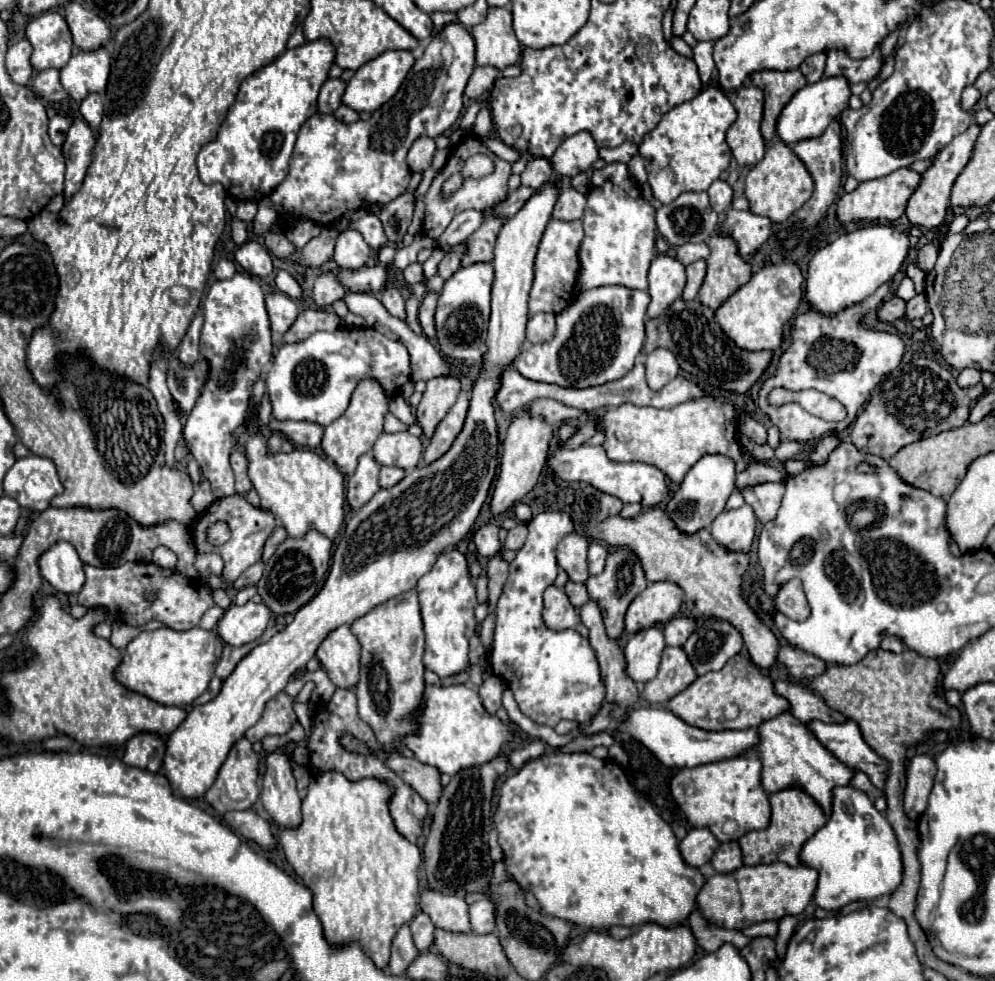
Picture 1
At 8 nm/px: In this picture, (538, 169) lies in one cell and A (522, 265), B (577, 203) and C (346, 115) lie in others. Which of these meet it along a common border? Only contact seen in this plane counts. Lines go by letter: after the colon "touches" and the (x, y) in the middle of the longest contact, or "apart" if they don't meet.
A: touches (545, 182)
B: apart
C: apart

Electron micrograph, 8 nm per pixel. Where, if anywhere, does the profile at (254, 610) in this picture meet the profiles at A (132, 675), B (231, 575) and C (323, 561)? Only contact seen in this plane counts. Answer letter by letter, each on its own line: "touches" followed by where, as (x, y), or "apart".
A: touches (220, 636)
B: apart
C: touches (268, 607)

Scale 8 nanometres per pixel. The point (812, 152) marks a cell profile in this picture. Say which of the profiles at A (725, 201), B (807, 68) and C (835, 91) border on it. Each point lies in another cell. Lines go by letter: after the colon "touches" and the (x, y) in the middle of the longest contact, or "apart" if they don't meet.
A: apart
B: apart
C: touches (814, 136)

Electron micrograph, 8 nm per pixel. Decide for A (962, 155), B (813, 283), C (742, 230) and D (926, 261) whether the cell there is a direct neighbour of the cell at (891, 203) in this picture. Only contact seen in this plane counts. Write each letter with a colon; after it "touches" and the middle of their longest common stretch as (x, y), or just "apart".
A: touches (913, 192)
B: touches (877, 222)
C: apart
D: apart

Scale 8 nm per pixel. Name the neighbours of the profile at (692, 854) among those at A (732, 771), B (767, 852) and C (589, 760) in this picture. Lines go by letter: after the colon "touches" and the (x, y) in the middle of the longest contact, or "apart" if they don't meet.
A: touches (709, 830)
B: apart
C: touches (684, 860)

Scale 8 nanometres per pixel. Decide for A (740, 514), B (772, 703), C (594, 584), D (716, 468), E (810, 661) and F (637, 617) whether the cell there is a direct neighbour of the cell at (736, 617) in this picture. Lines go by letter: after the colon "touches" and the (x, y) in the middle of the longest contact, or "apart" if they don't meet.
A: touches (723, 545)
B: touches (754, 662)
C: touches (637, 556)
D: touches (680, 528)
E: touches (779, 660)
F: touches (668, 580)

